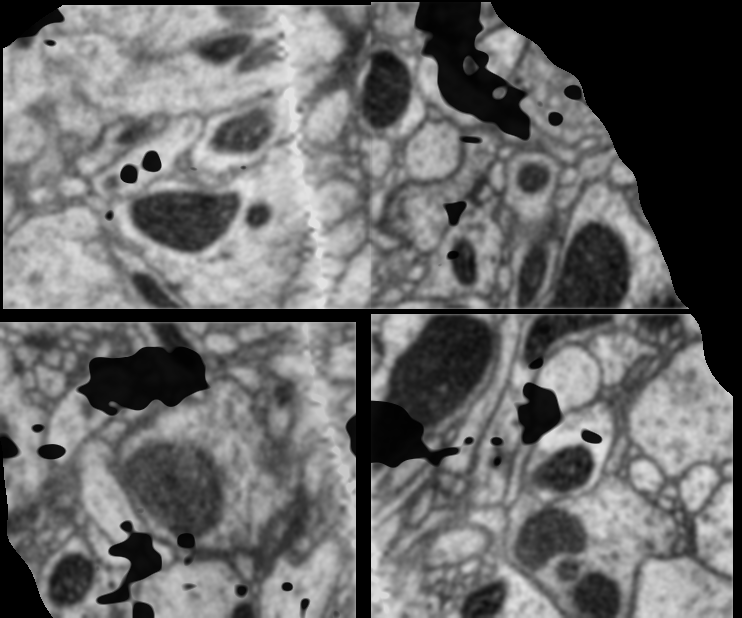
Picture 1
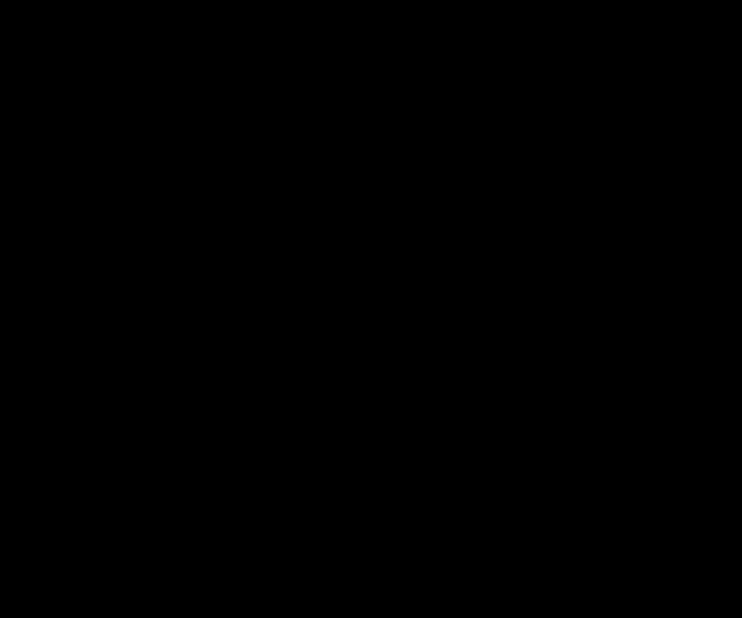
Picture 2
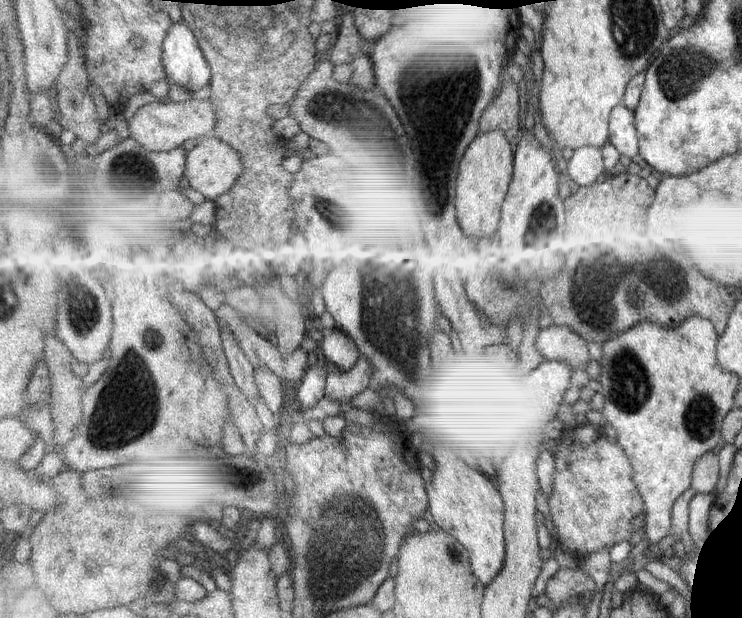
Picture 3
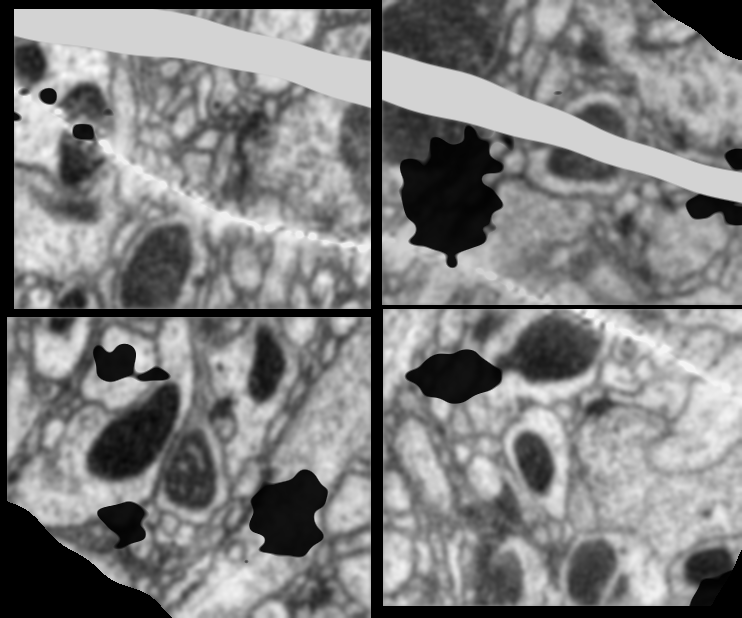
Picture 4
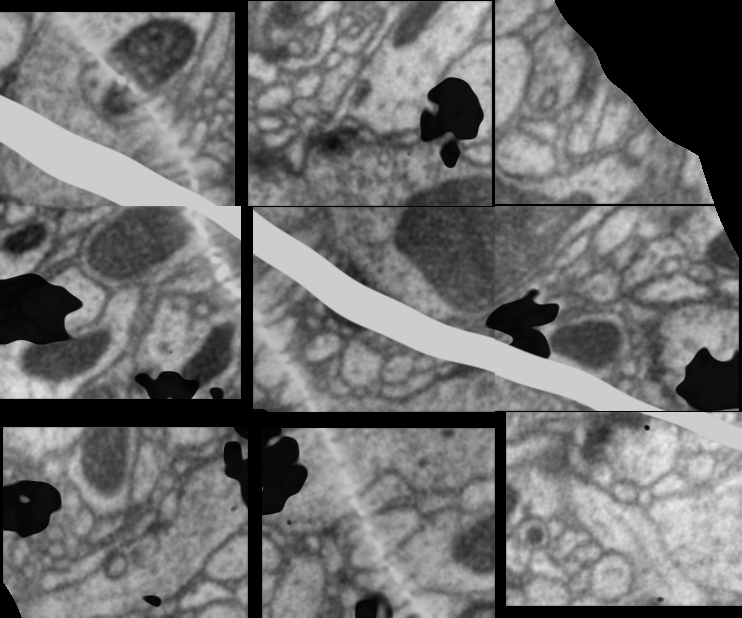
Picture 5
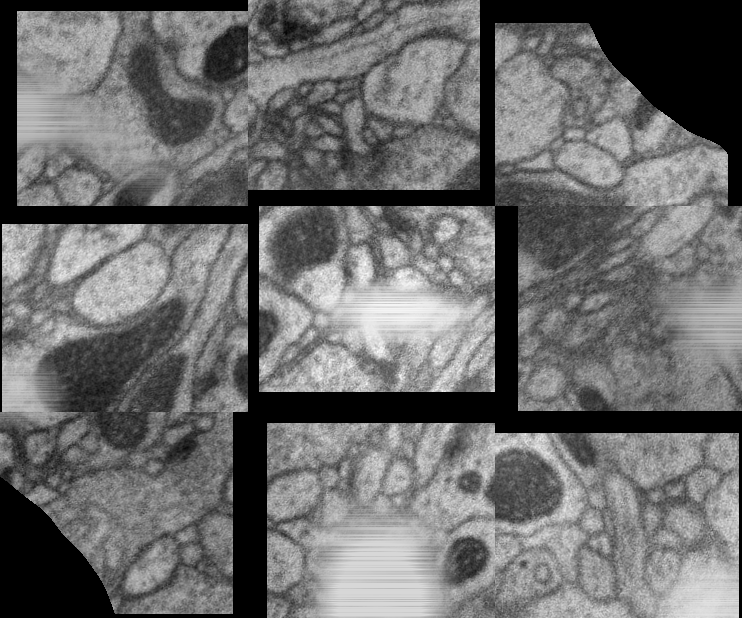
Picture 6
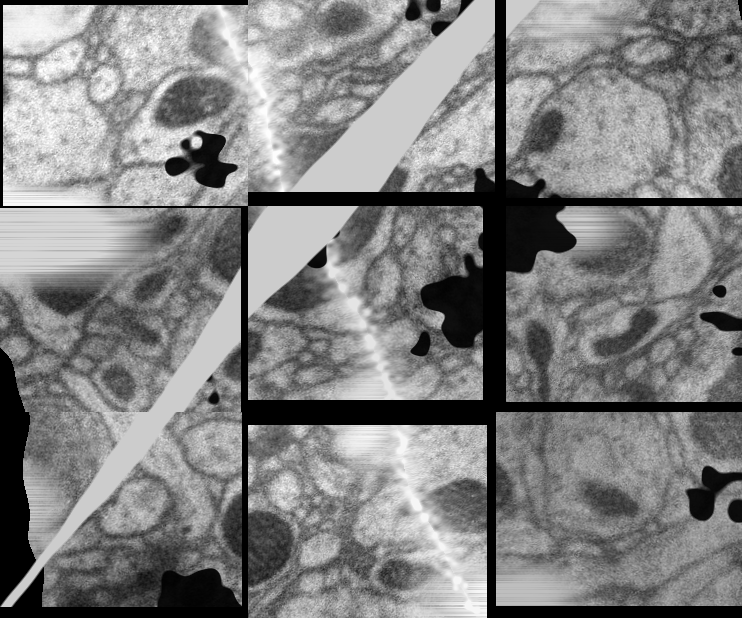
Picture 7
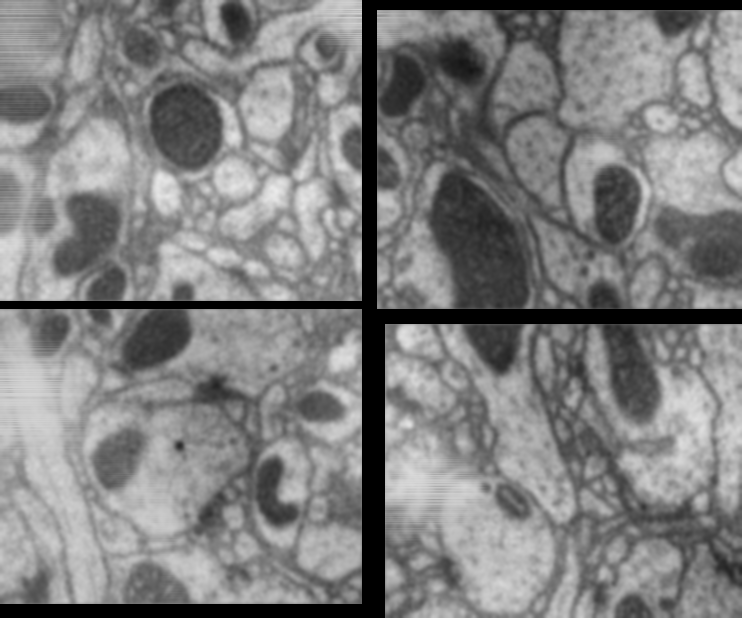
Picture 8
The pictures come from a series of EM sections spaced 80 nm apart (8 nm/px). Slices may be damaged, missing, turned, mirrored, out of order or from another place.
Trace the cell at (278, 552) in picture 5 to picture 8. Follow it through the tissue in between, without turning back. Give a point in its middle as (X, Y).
(269, 107)

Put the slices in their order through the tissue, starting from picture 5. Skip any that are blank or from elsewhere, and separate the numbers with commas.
5, 4, 6, 3, 1, 7, 8

